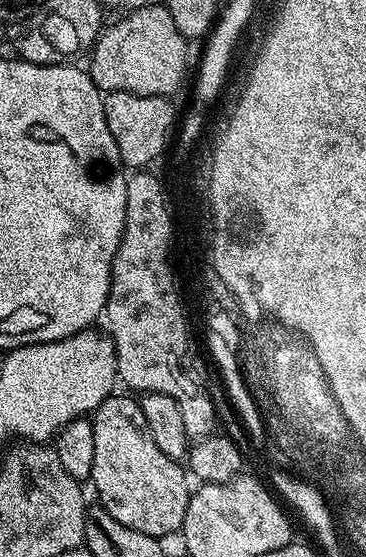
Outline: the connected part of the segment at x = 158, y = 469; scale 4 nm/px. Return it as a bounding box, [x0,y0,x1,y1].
[89,394,192,540]

